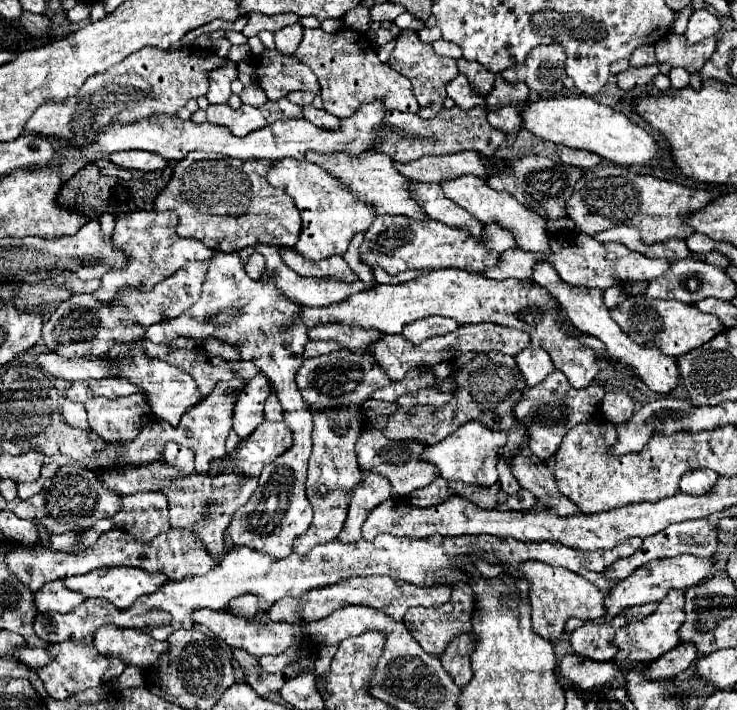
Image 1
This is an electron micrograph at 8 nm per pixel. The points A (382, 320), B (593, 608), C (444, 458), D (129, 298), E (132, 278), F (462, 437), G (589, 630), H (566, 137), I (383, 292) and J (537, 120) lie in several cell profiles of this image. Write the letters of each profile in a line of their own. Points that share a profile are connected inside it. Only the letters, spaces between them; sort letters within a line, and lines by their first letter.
A I
B
C F
D
E
G
H J

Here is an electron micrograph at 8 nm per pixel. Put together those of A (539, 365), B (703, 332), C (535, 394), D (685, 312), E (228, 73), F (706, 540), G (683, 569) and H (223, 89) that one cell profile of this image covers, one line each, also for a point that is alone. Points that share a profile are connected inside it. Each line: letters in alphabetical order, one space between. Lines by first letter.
A
B D
C
E H
F
G

